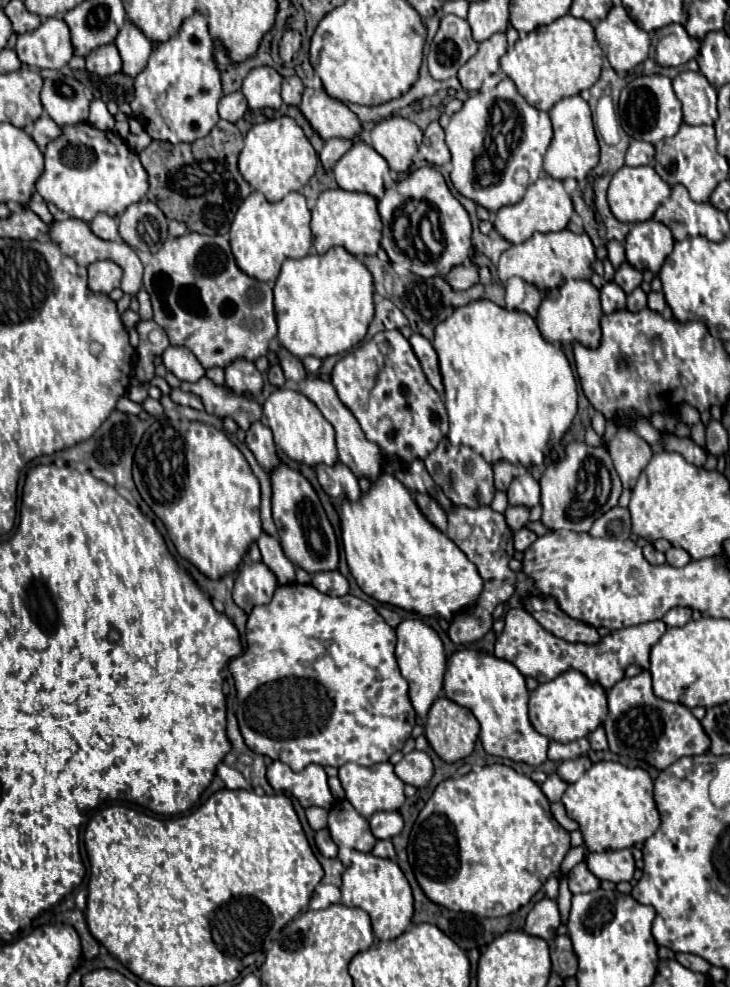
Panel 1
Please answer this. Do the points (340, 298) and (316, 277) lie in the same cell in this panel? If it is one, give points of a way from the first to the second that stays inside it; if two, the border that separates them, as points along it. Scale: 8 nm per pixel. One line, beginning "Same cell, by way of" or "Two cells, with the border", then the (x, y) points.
Same cell, by way of (330, 287)

